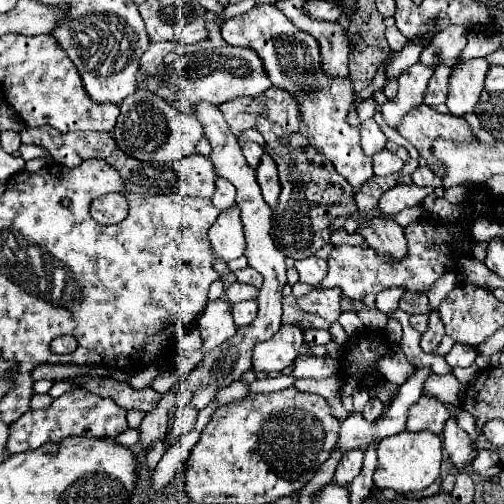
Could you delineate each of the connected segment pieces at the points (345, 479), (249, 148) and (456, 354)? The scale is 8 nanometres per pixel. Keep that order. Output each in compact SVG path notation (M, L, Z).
M352 451L352 453L346 453L338 467L336 467L336 473L334 473L334 479L332 483L338 485L338 487L348 487L352 483L352 479L360 473L362 469L362 459L364 459L364 453L360 451Z
M242 143L242 155L248 161L248 165L252 169L256 169L260 165L260 157L262 157L262 147L256 143Z
M454 343L452 351L446 355L446 363L450 367L470 367L476 359L476 349L472 349L470 345L460 345L460 343Z

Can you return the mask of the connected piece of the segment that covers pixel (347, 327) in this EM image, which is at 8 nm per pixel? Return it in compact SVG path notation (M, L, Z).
M342 313L340 315L340 325L348 335L358 335L358 331L364 329L364 323L358 319L356 313Z

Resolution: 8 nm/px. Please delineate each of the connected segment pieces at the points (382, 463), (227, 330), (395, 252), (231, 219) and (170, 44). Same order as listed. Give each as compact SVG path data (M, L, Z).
M408 433L386 437L378 449L378 465L374 471L374 485L378 489L392 489L396 493L418 493L430 487L440 477L442 441L432 433Z
M216 299L210 301L204 309L204 313L198 319L198 329L202 333L202 341L204 347L202 351L194 353L194 359L200 361L204 357L204 353L208 353L210 349L218 347L220 343L228 341L230 337L236 335L236 323L232 319L232 307L226 299Z
M382 215L374 217L370 221L370 225L360 227L358 233L366 239L366 243L374 251L378 251L378 255L386 255L388 253L392 257L398 257L398 261L408 255L406 253L408 245L406 245L404 229L398 223L384 219Z
M234 205L232 209L226 209L218 215L216 223L208 231L208 239L212 243L212 251L216 255L214 269L220 277L228 273L228 261L244 255L246 241L244 241L244 229L240 221L240 209Z
M162 41L150 43L148 51L144 53L144 57L140 59L140 67L148 73L148 75L156 75L158 73L158 65L163 62L164 56L168 53L176 53L176 55L184 55L186 49L182 43L178 41Z

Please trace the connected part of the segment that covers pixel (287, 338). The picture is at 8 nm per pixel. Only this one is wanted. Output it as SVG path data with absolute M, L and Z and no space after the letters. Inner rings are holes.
M282 325L272 339L262 341L262 345L256 345L252 355L252 371L280 373L284 367L294 363L302 343L302 331L296 325Z

